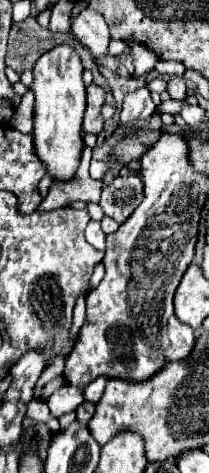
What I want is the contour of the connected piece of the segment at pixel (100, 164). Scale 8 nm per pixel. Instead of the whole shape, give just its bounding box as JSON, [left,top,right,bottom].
[89,160,109,180]

